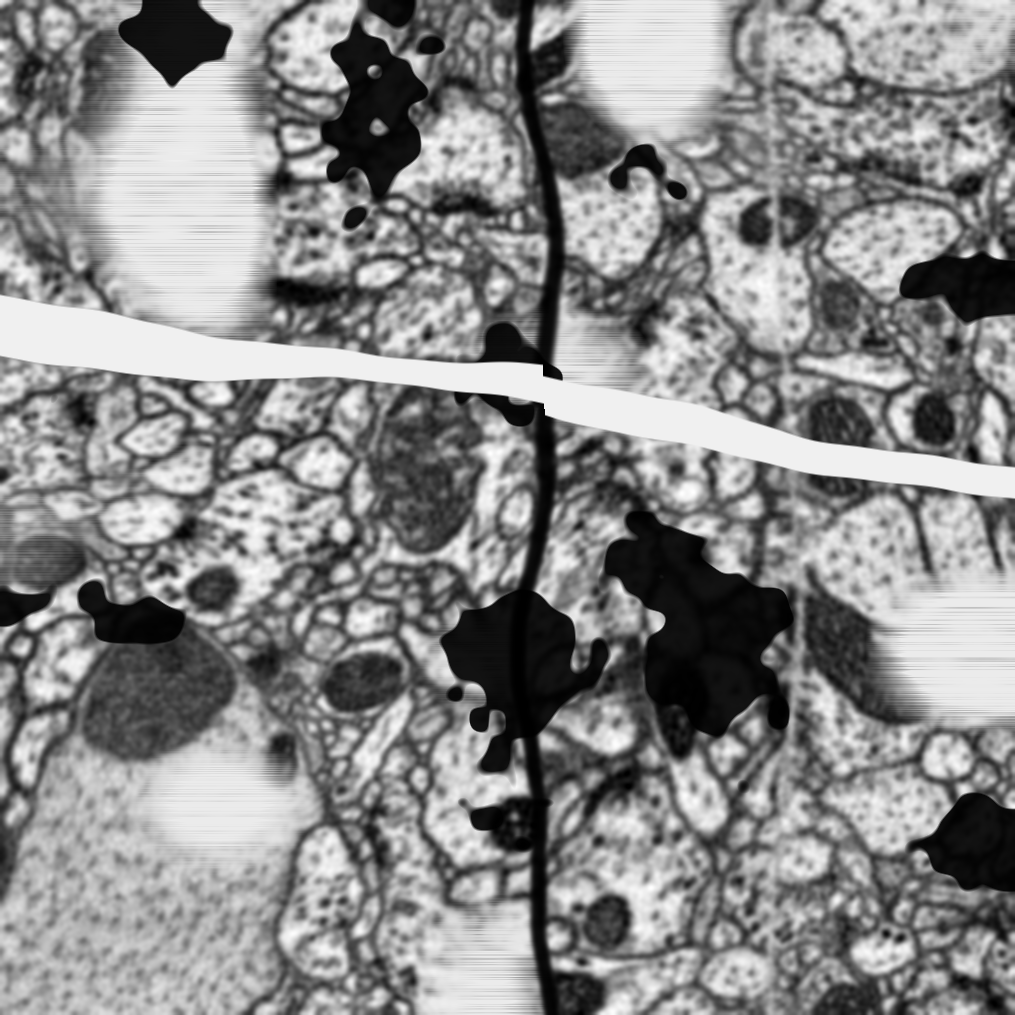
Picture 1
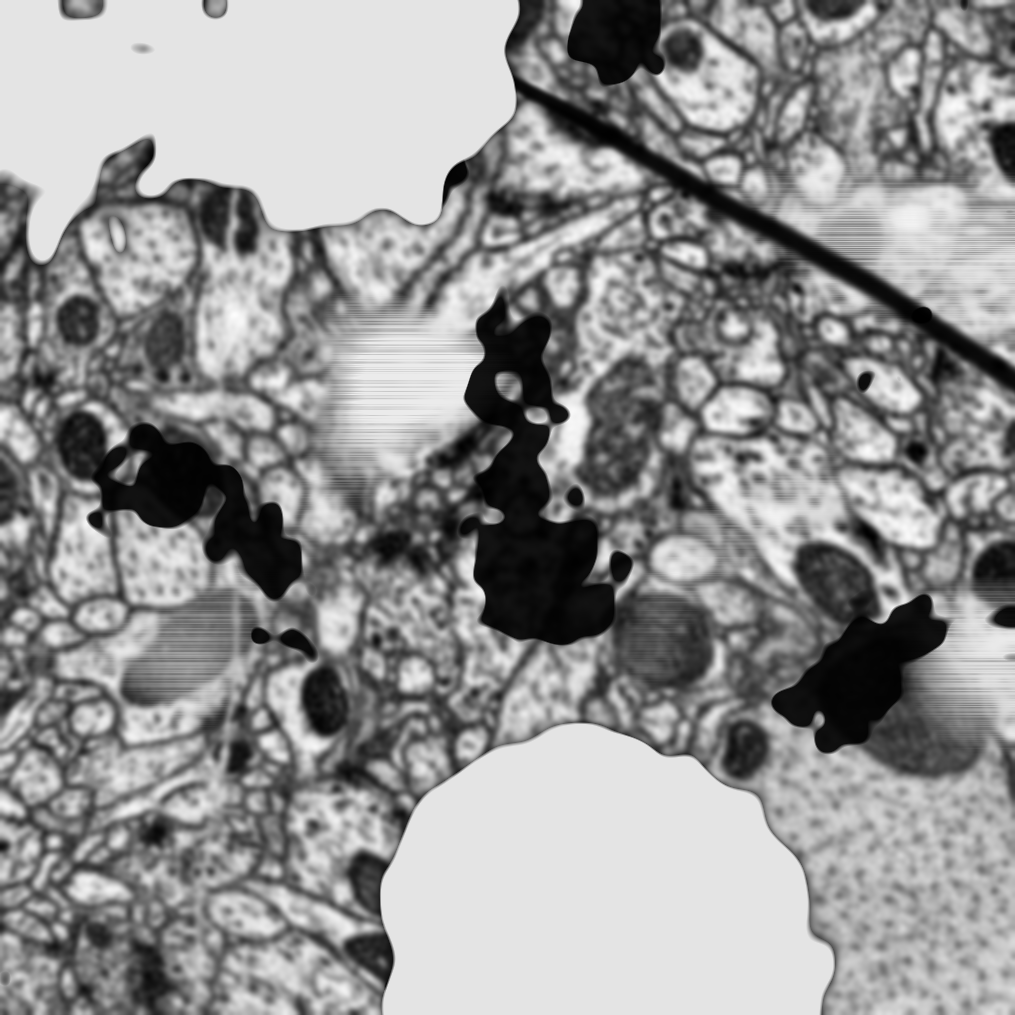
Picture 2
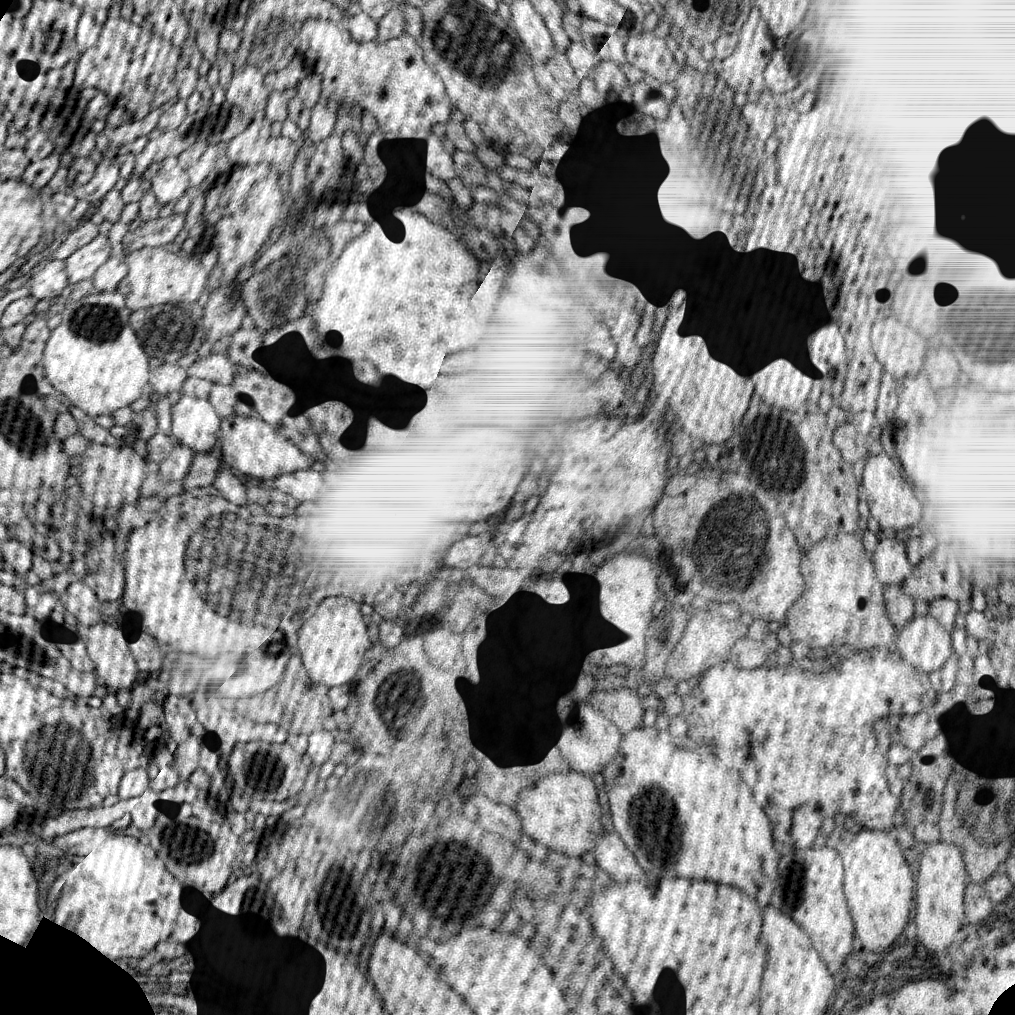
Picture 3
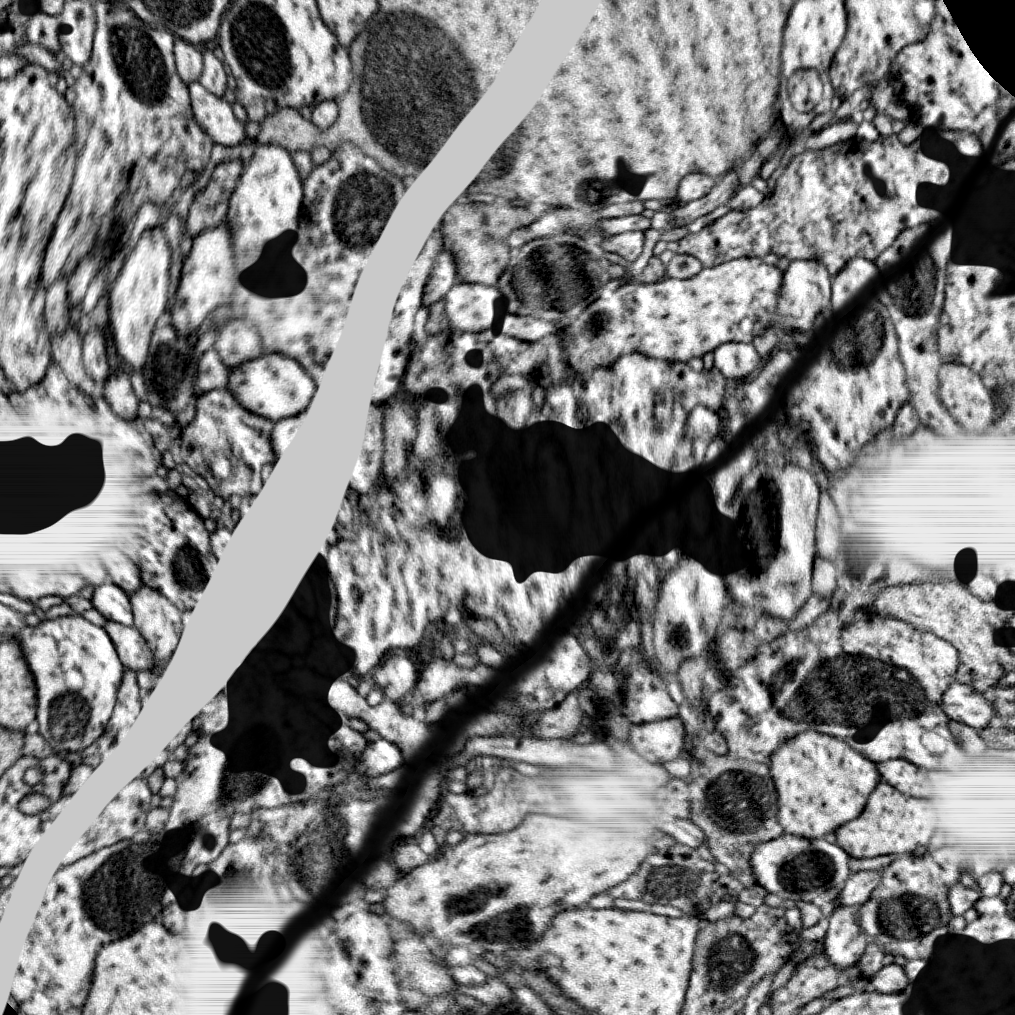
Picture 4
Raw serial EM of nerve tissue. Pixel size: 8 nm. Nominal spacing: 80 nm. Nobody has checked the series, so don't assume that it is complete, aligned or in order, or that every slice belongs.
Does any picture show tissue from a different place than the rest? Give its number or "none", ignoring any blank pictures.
3

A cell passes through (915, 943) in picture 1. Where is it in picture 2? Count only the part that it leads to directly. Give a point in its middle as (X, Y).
(87, 887)

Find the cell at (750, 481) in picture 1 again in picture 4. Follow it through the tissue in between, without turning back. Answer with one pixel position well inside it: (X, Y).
(657, 741)

